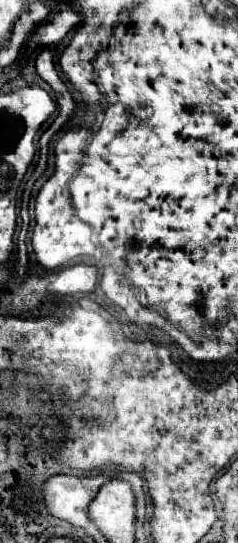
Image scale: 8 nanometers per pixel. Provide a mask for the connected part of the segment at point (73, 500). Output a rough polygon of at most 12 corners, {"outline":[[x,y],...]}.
{"outline":[[114,473],[54,475],[44,483],[50,515],[88,525],[88,505]]}

